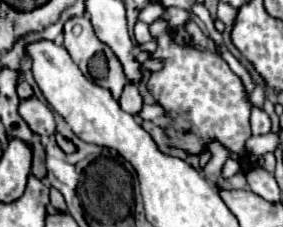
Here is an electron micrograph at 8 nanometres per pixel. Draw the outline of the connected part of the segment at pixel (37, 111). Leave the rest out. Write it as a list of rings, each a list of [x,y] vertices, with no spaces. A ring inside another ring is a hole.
[[[34,96],[28,100],[22,100],[20,116],[30,126],[30,130],[36,134],[54,134],[54,130],[56,130],[52,110]]]

